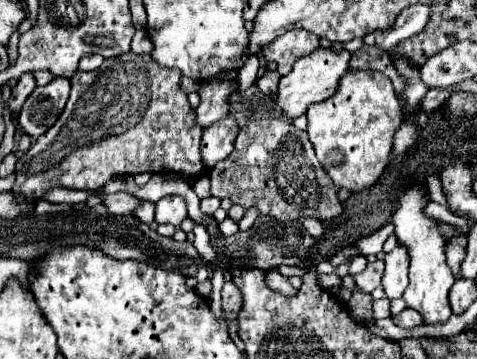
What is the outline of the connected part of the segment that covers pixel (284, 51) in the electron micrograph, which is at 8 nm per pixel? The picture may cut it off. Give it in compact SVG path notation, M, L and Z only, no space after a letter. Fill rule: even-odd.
M291 29L285 35L281 35L275 43L277 45L267 45L263 49L263 57L267 63L277 65L279 75L287 75L297 59L301 59L317 49L319 39L317 39L317 35L311 35L309 31Z

